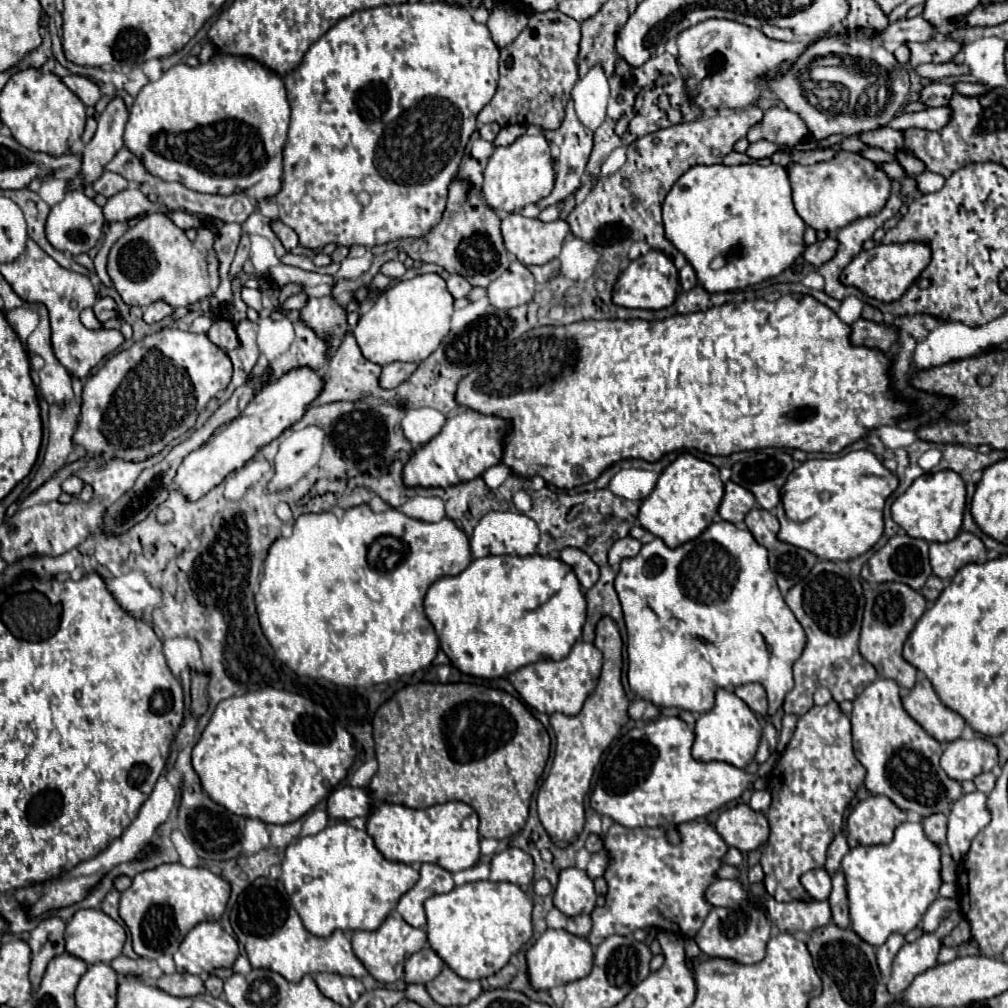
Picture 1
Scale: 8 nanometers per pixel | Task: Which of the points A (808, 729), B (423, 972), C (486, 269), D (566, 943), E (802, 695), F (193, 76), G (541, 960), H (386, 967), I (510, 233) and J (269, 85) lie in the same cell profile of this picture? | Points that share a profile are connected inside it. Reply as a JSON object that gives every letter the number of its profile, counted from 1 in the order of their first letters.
{"A":1,"B":2,"C":3,"D":4,"E":5,"F":6,"G":4,"H":7,"I":8,"J":6}

